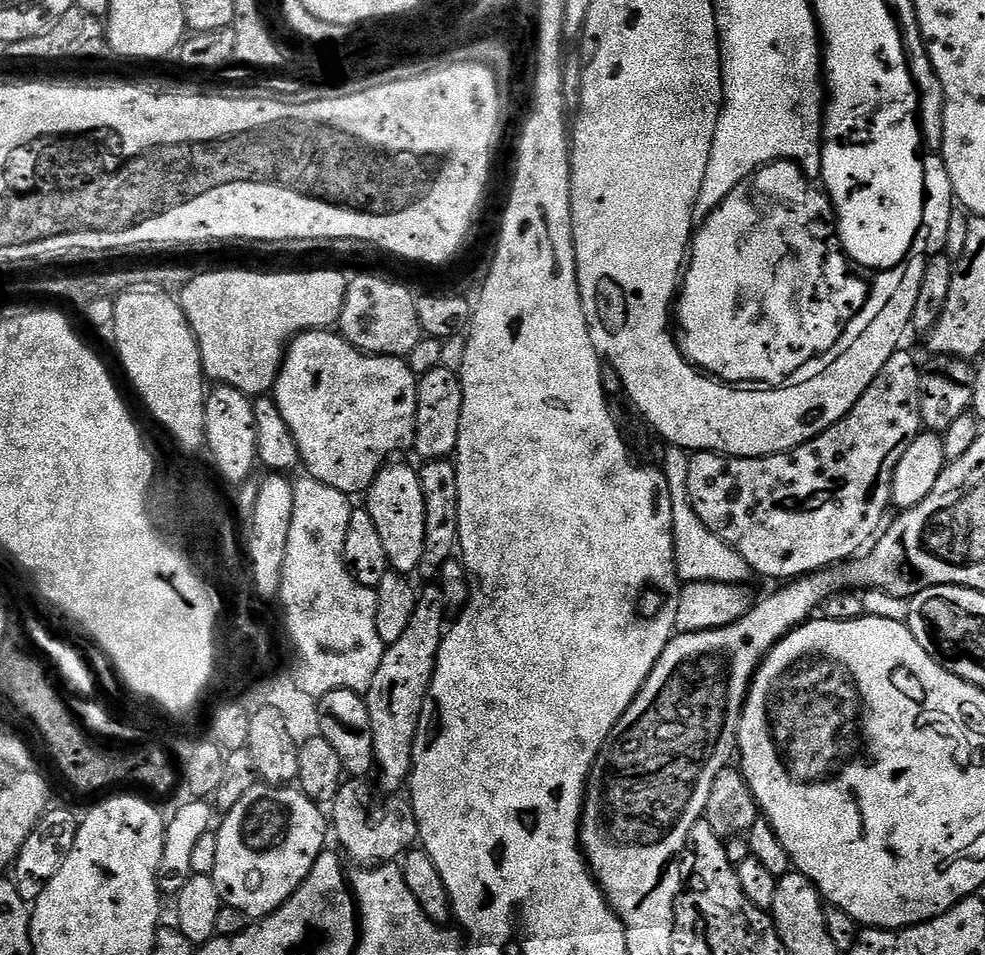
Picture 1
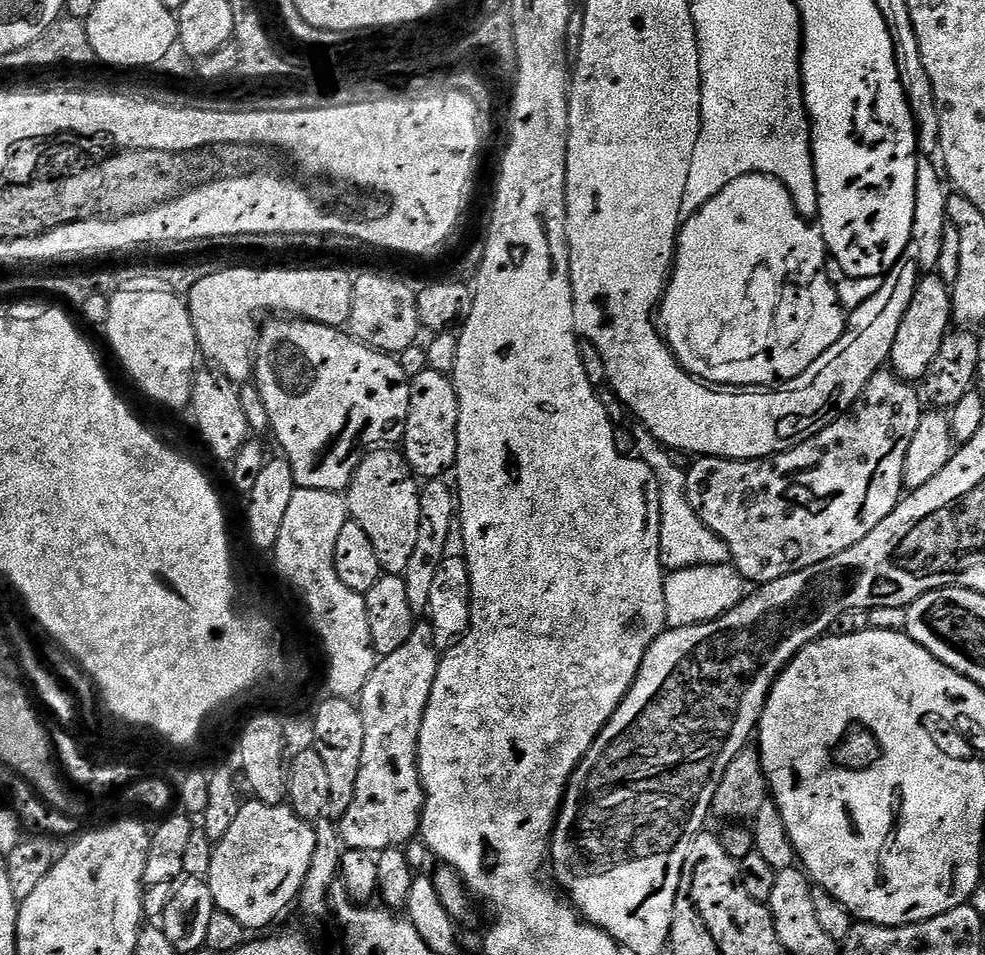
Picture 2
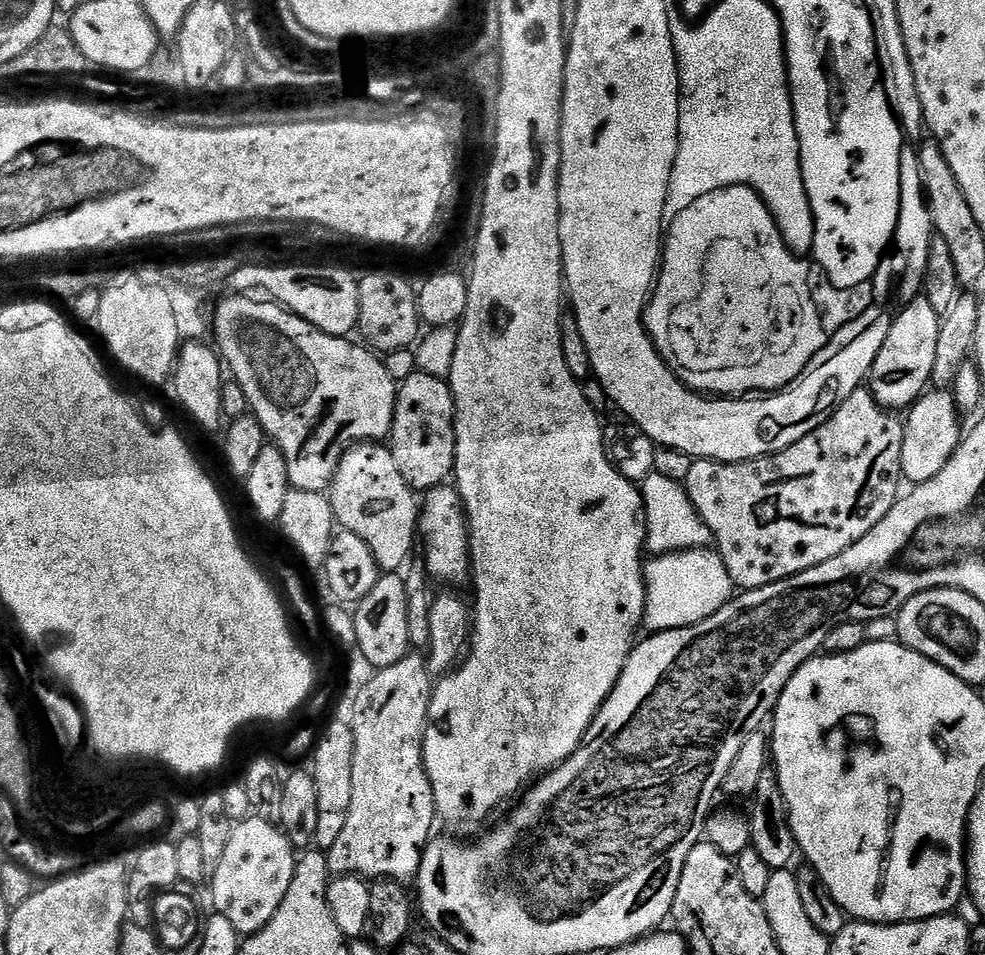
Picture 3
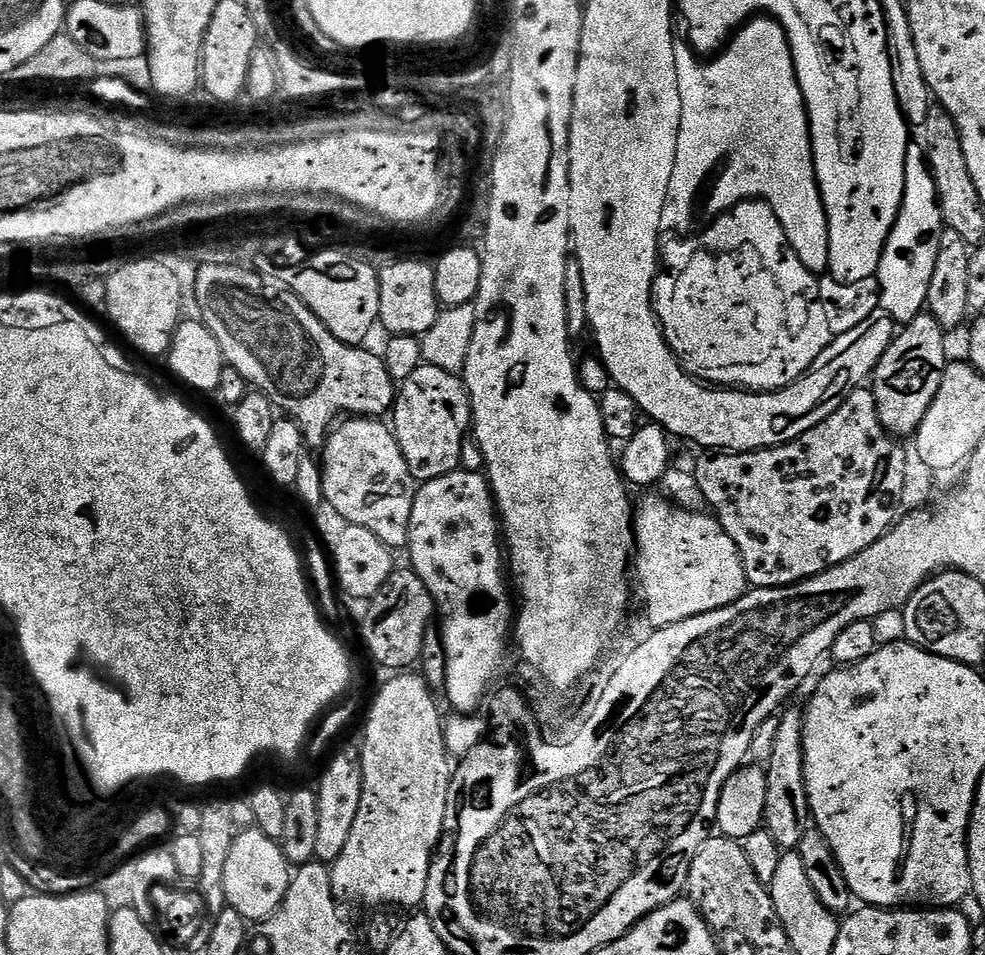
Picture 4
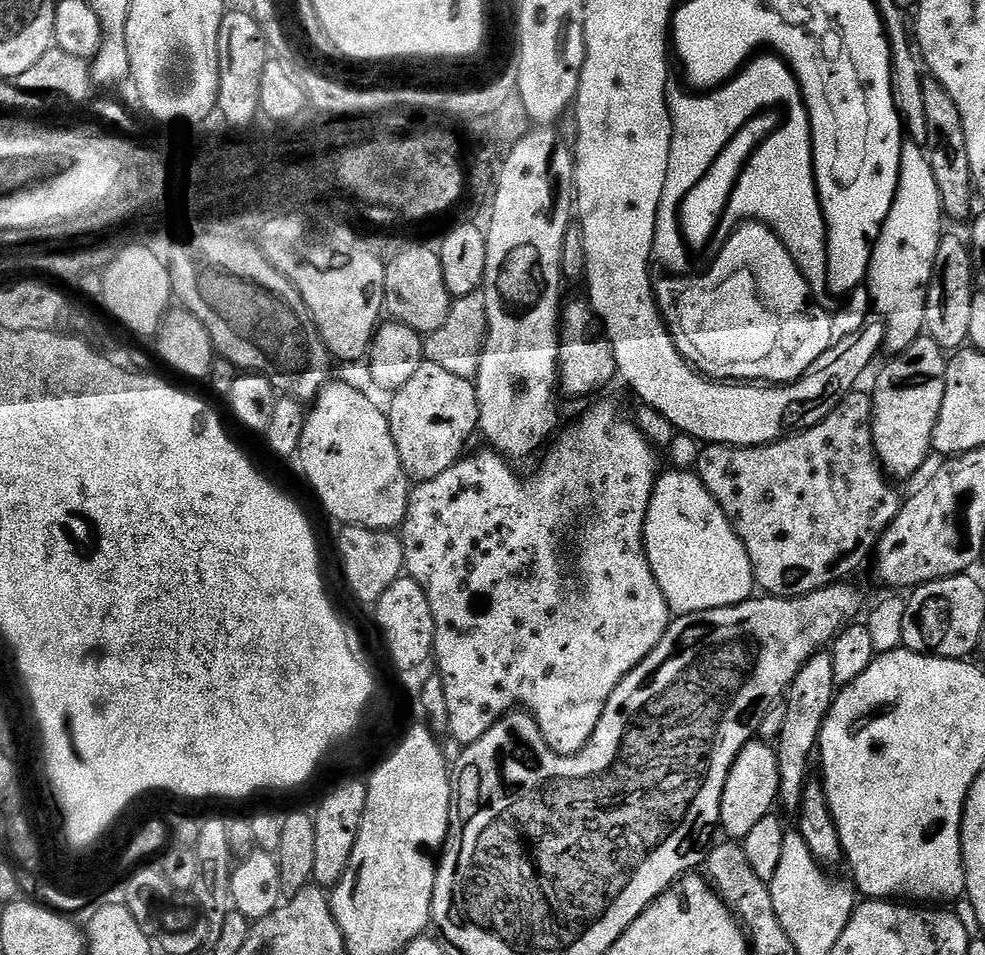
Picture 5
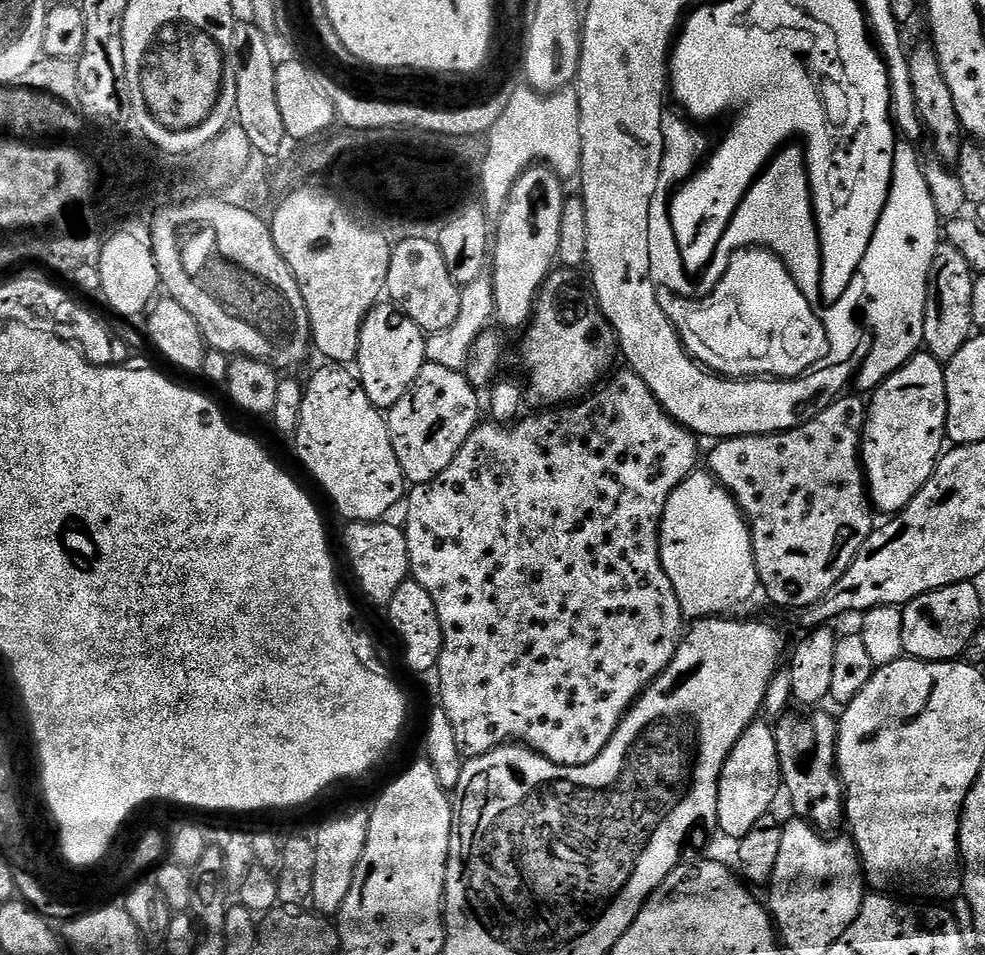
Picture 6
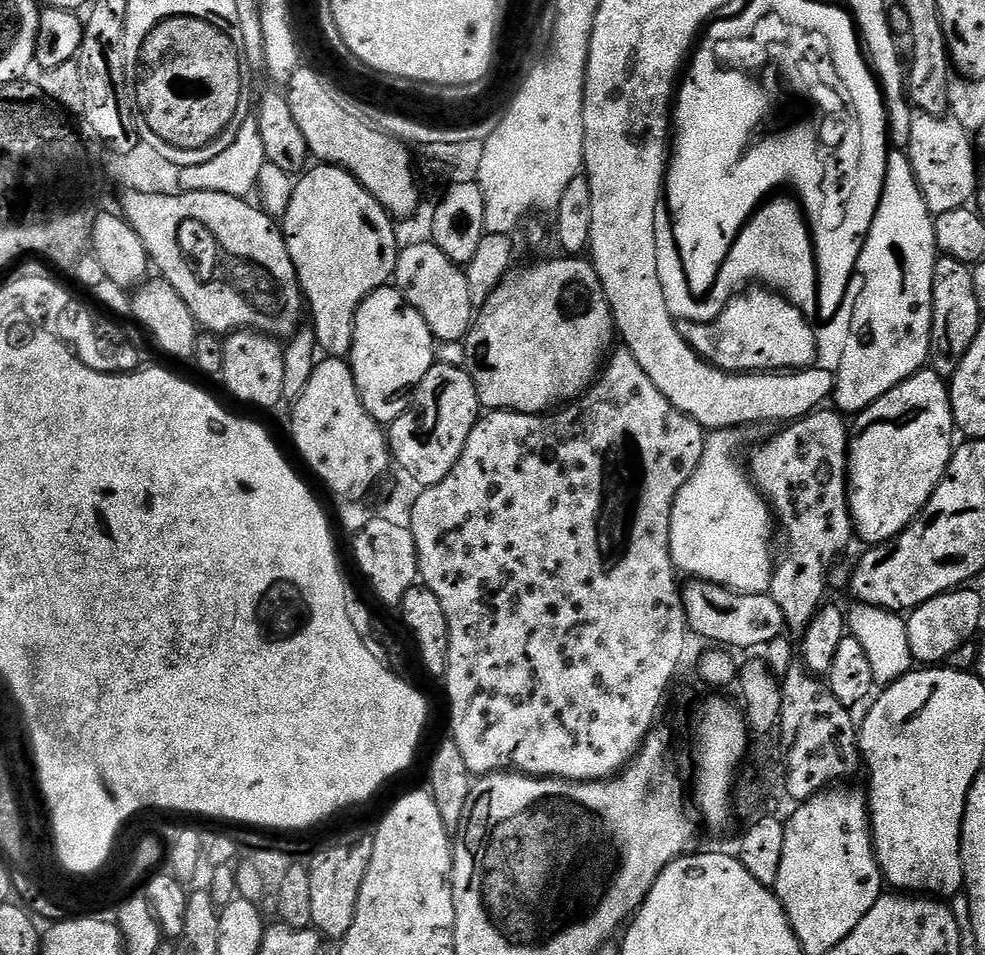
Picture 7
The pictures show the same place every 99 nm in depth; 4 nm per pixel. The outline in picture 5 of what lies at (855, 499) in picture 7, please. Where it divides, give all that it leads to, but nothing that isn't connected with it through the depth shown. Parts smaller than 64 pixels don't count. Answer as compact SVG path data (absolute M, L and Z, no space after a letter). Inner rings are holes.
M921 334L904 352L898 352L880 372L876 389L871 389L872 441L876 456L887 475L912 476L933 451L932 435L946 394L948 360L937 340Z

